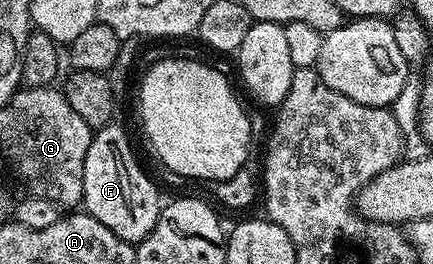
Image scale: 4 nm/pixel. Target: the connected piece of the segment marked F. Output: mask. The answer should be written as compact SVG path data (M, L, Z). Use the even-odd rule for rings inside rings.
M119 122L98 129L85 154L85 182L82 207L85 212L107 226L109 230L131 245L138 245L153 230L161 211L159 188L139 165L131 140Z

